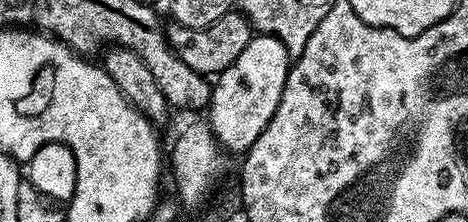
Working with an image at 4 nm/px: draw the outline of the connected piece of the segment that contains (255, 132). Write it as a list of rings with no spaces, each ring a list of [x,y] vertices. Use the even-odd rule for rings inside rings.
[[[255,34],[251,38],[251,42],[247,42],[243,54],[239,54],[239,58],[235,58],[235,62],[231,62],[231,66],[227,66],[227,70],[217,73],[211,84],[213,93],[207,109],[207,123],[213,130],[214,138],[226,153],[244,154],[248,152],[255,146],[255,138],[259,138],[259,134],[263,134],[263,130],[267,130],[267,126],[279,106],[279,98],[283,98],[283,86],[287,82],[290,67],[289,55],[283,42],[279,42],[279,38]]]

